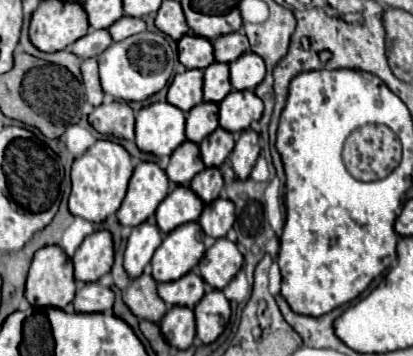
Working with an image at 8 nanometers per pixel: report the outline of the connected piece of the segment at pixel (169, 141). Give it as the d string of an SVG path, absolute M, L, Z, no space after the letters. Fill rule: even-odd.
M154 103L136 113L136 145L142 153L168 157L184 141L184 113L174 105Z

